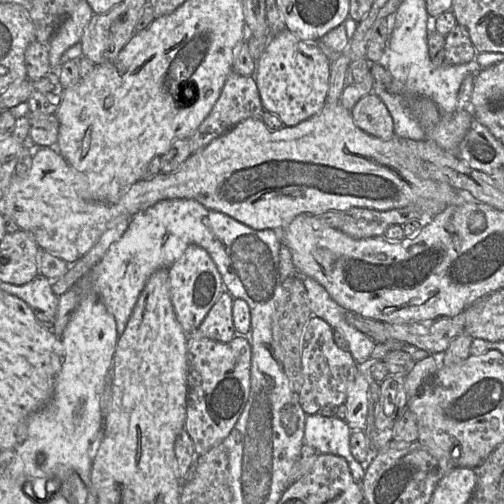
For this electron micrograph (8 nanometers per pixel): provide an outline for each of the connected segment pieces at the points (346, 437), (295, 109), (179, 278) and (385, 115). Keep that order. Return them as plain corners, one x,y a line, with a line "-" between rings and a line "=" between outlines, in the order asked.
318,413
308,415
305,424
304,443
320,454
343,457
350,468
354,480
361,485
366,467
359,463
350,450
352,430
346,421
338,417
325,417
=
288,29
269,41
255,65
256,80
264,111
276,114
284,126
296,126
313,117
326,104
331,62
315,44
302,41
=
195,244
189,245
168,271
170,298
176,318
182,329
187,334
191,334
197,330
219,296
225,291
221,274
209,253
=
376,94
362,97
351,110
351,116
354,124
371,136
384,141
395,137
392,117

